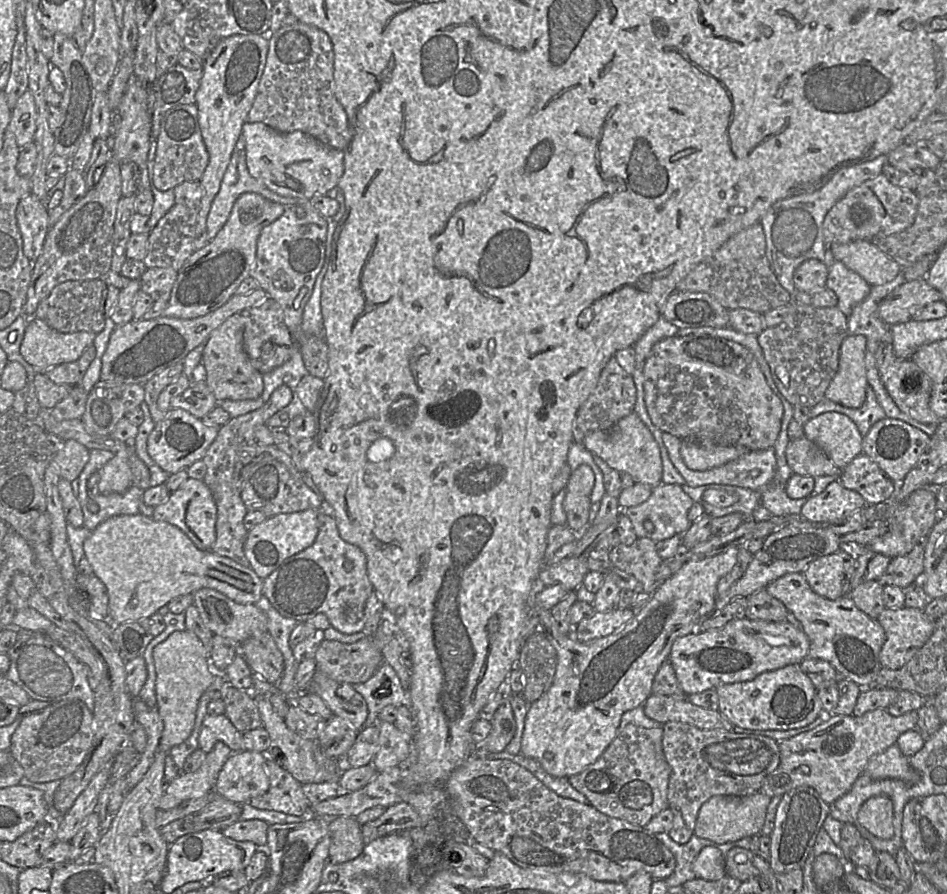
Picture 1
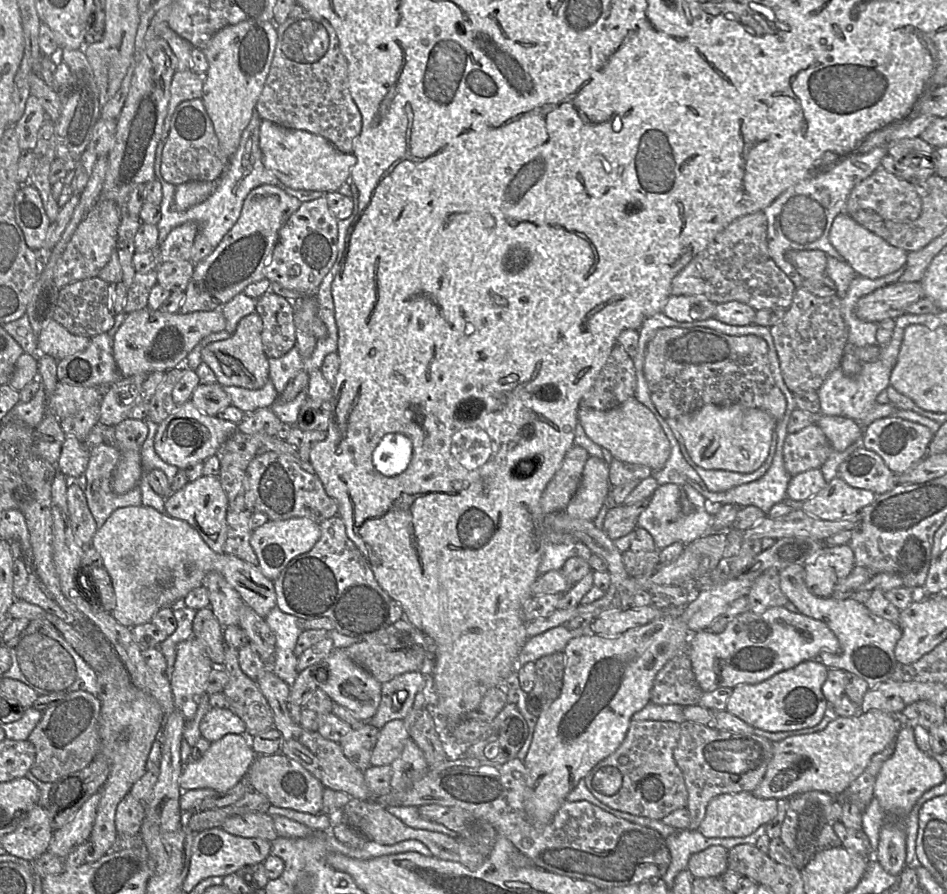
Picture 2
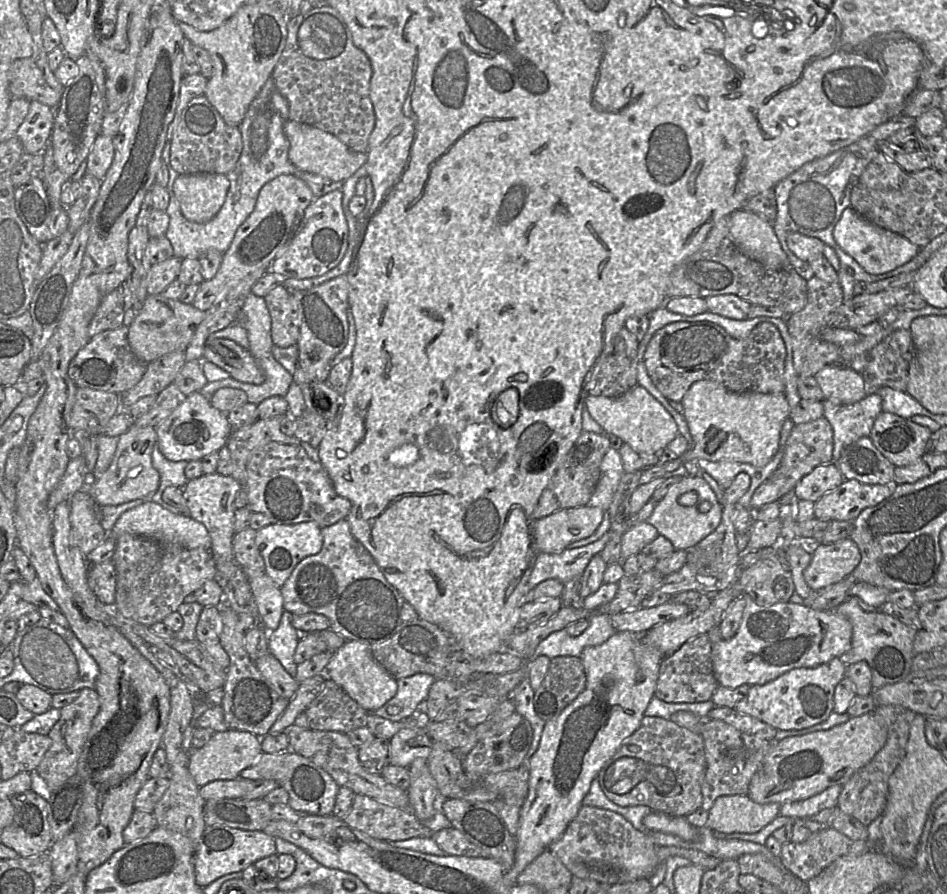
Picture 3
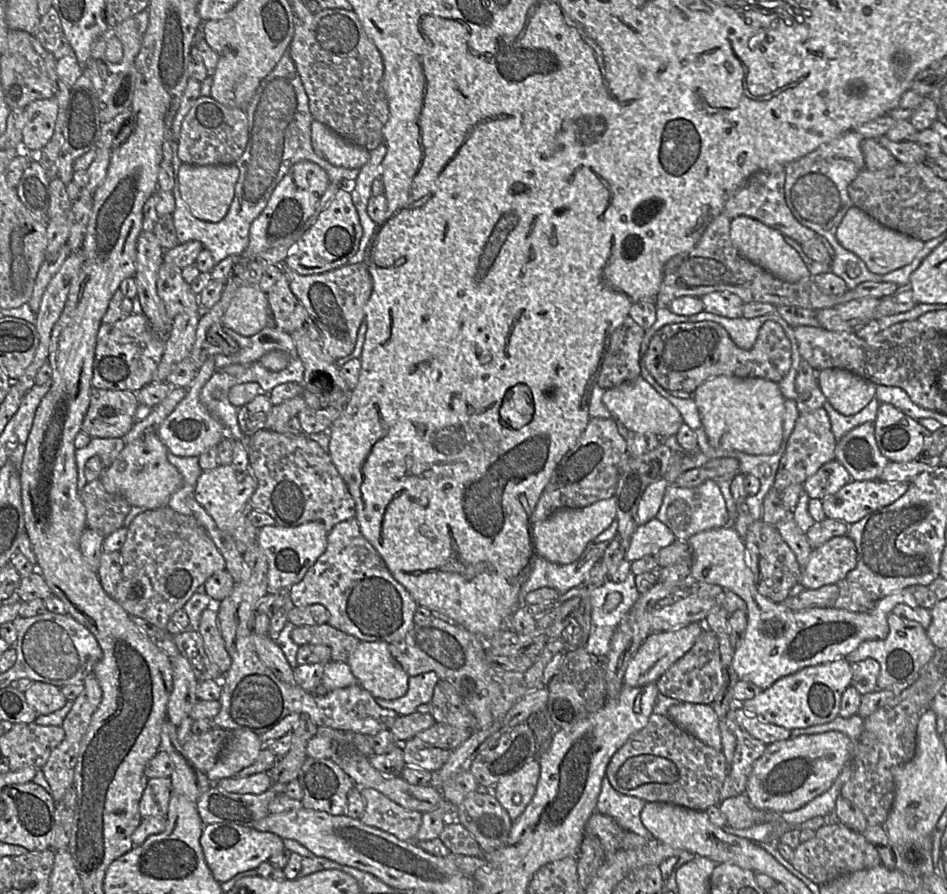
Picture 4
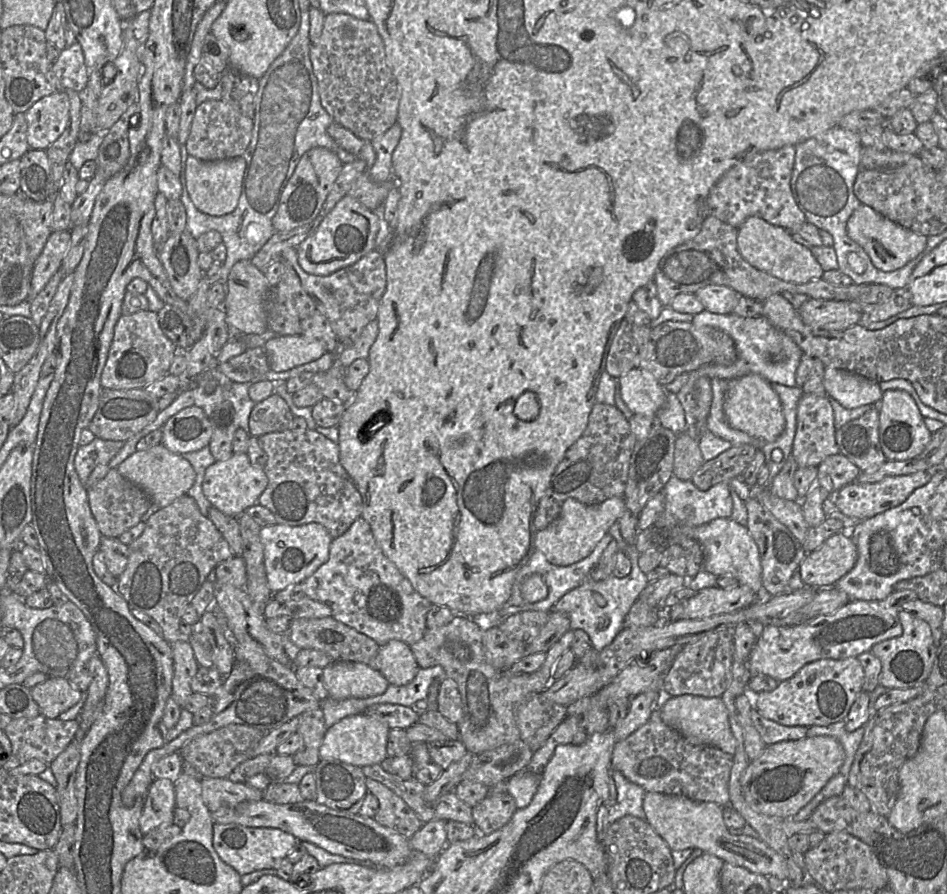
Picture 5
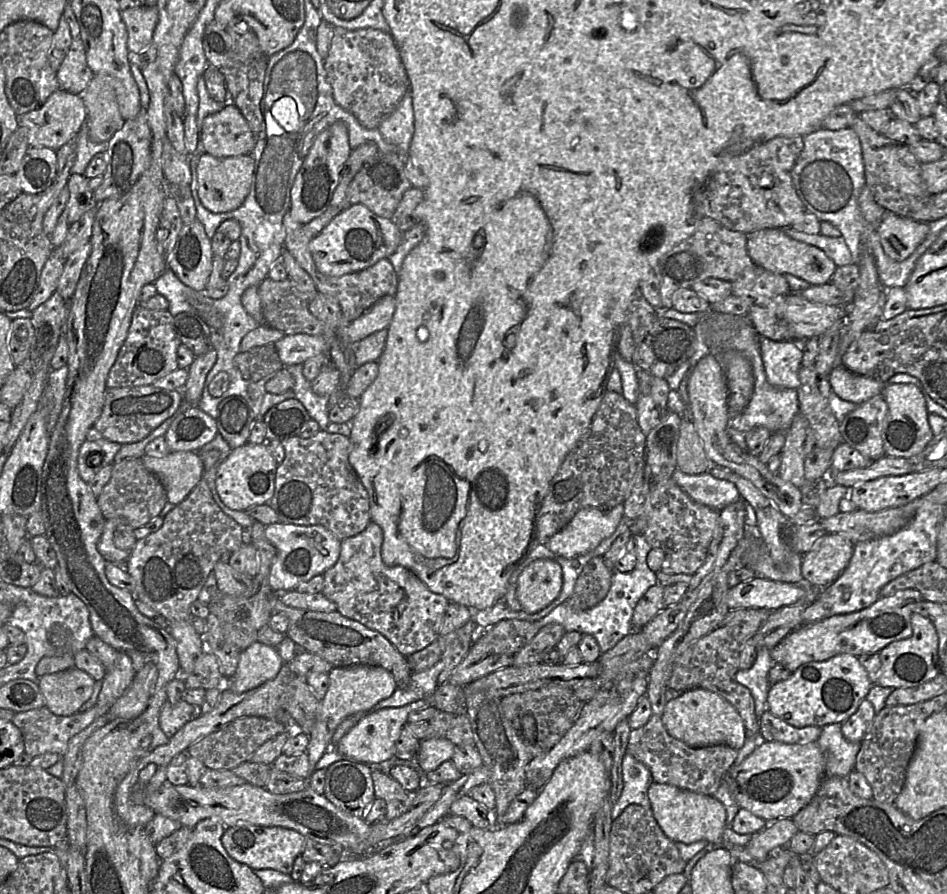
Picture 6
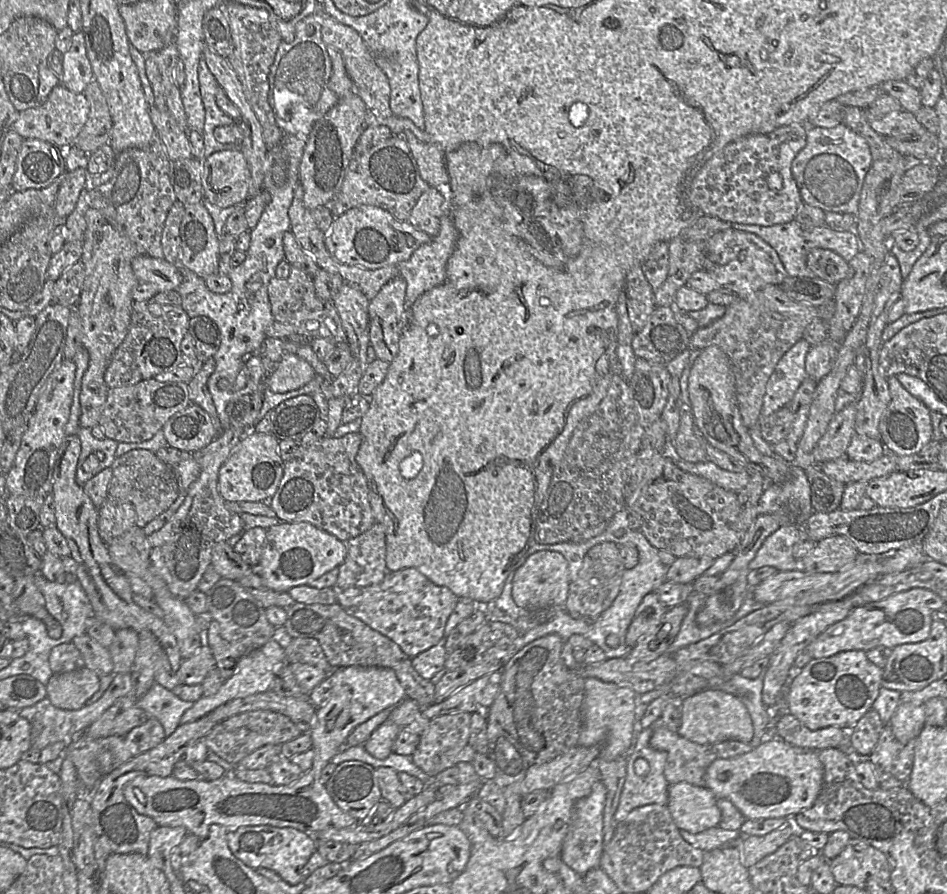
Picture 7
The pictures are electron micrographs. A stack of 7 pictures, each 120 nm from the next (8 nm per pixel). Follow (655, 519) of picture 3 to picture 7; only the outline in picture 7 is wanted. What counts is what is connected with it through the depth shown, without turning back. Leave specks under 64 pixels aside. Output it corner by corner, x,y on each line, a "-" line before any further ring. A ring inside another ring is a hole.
676,459
675,464
683,471
706,478
717,486
735,493
739,493
747,486
751,476
747,470
739,473
730,472
709,460
701,463
691,463
683,459

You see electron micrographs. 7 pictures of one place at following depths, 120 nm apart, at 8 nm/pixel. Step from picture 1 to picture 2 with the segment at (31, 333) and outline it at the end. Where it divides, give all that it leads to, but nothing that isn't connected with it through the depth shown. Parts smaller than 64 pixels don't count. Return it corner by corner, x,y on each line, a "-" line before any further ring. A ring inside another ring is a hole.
53,319
45,322
37,337
39,353
62,360
85,350
91,338
74,335

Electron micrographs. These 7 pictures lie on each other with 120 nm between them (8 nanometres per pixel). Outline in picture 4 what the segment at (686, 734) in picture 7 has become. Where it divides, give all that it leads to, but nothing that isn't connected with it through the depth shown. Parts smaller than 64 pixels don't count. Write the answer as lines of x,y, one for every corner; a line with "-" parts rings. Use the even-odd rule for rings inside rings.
681,702
669,707
667,717
704,744
722,751
719,720
711,705

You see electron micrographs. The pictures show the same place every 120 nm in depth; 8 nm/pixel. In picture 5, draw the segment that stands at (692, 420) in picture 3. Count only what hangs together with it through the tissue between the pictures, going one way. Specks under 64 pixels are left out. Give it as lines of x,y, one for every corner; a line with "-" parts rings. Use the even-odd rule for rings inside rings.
754,373
729,381
723,406
729,425
750,437
763,439
766,442
775,441
785,429
785,418
779,395
771,383

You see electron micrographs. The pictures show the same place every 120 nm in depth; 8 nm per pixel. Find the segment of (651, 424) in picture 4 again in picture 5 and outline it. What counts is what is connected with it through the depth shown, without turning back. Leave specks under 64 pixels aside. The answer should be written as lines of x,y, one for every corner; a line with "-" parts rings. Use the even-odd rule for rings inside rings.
634,368
616,379
616,385
633,414
657,414
666,402
665,388
649,372
640,368

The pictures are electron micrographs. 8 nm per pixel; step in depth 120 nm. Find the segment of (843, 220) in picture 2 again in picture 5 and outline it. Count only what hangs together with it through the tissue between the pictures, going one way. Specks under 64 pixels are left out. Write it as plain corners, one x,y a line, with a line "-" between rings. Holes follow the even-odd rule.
861,203
847,221
847,235
868,254
872,264
884,272
902,268
926,247
928,237
915,233
891,221
871,207

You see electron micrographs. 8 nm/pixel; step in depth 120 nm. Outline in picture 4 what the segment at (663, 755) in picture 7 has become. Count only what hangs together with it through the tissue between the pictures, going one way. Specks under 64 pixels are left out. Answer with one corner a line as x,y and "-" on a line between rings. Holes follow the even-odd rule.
604,777
596,804
596,812
609,816
624,830
649,840
655,839
640,819
641,810
647,802
634,796
617,792

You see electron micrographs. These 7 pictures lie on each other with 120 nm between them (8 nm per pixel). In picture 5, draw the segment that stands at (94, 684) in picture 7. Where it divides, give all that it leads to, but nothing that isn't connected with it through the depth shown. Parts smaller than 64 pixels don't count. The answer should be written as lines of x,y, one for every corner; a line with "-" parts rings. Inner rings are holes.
49,678
35,685
31,689
31,695
38,704
41,714
55,719
77,704
82,692
75,689
68,679

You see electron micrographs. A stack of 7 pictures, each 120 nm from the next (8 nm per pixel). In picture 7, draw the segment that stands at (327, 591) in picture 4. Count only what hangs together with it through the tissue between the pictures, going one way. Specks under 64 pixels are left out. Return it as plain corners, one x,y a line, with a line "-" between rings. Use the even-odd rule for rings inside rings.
378,522
346,544
347,555
338,567
337,581
332,587
341,607
394,641
409,658
435,646
444,636
447,620
459,598
449,588
432,583
415,568
388,569
385,530

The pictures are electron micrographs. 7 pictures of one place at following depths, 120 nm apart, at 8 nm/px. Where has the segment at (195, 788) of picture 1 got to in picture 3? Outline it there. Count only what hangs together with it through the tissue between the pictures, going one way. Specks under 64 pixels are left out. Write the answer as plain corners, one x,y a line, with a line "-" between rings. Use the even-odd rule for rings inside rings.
229,729
223,732
214,732
211,739
200,749
188,752
187,768
199,787
216,780
234,780
240,773
252,766
261,755
261,737
250,732

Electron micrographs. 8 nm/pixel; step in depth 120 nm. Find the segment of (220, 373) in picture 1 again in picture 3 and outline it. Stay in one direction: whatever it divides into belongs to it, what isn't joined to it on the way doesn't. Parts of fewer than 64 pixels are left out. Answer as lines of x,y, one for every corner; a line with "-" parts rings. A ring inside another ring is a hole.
208,338
203,359
222,368
238,381
259,385
265,380
265,373
251,352
233,340

